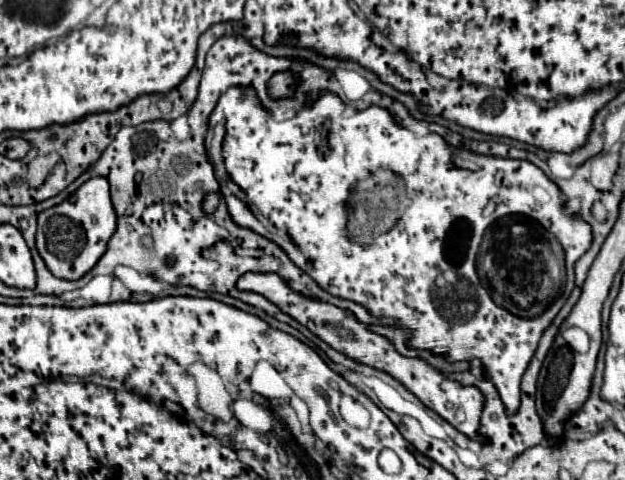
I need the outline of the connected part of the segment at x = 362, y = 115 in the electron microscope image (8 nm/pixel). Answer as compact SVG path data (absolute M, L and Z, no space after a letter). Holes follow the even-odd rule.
M232 86L232 88L228 88L228 92L224 92L224 94L220 96L220 100L218 100L218 104L216 104L216 108L214 108L214 112L212 112L210 118L208 118L206 144L208 144L208 140L212 140L212 130L214 130L214 126L220 126L220 124L222 124L224 130L226 130L224 140L222 140L222 158L224 158L224 164L226 164L226 172L230 174L232 182L234 182L240 190L244 190L248 202L250 202L252 206L256 206L256 208L260 210L260 214L264 214L264 216L272 222L272 226L274 226L276 230L280 230L280 234L274 234L274 232L270 232L270 230L264 230L264 226L262 226L262 228L258 228L258 234L266 236L268 240L272 240L274 244L278 244L280 248L284 248L284 252L288 254L288 258L290 258L300 270L304 270L322 290L330 292L332 296L338 296L338 298L344 298L344 300L352 300L352 302L364 306L372 316L376 316L376 318L380 318L380 320L392 318L394 324L396 324L400 330L404 330L404 332L410 334L408 348L426 350L426 352L430 352L430 354L434 354L434 356L442 356L448 364L458 364L458 362L464 362L464 360L472 362L474 358L478 358L480 364L482 364L482 368L486 370L486 374L488 374L490 380L494 382L494 386L496 386L496 390L498 390L498 394L500 394L500 398L502 398L502 402L504 402L504 406L506 406L506 412L508 412L510 416L516 414L516 412L518 412L518 406L520 406L520 380L522 380L522 374L524 374L524 370L528 368L528 364L530 364L530 360L532 360L532 356L534 356L534 352L536 352L536 348L538 348L540 336L542 336L544 330L552 324L552 320L556 318L556 314L560 312L560 308L564 306L564 302L568 300L568 296L570 296L570 292L572 292L572 288L574 288L574 264L576 264L576 260L578 260L580 256L584 256L586 250L588 250L590 244L592 244L592 228L590 228L590 224L584 222L584 220L582 220L580 216L576 216L576 214L566 214L566 212L564 212L564 198L562 198L560 188L544 174L544 170L540 170L536 164L532 164L532 162L528 162L528 160L512 160L512 158L498 158L498 156L480 156L480 154L476 154L476 152L472 152L472 150L450 146L450 144L448 144L440 134L436 134L436 132L430 132L430 134L418 138L418 136L414 136L408 128L400 126L390 110L386 110L386 108L382 108L382 106L376 106L376 104L368 106L366 110L358 110L358 112L354 112L352 116L344 116L344 110L346 110L346 104L342 102L342 98L340 98L338 94L328 92L328 90L322 90L320 96L318 96L310 106L304 106L302 110L298 110L298 114L296 114L294 118L284 120L284 122L278 122L278 120L272 120L272 116L268 114L268 110L262 106L262 102L260 102L260 98L256 96L256 90L254 90L254 88L248 88L248 86ZM378 168L392 170L394 174L398 174L398 176L404 180L404 184L406 184L406 188L408 188L408 196L412 198L412 204L410 204L410 208L406 208L406 212L402 214L402 218L398 220L398 224L396 224L390 232L378 236L376 242L374 242L372 246L362 248L362 246L352 244L352 242L348 240L348 236L346 236L346 218L344 218L346 204L344 204L344 202L346 202L346 198L348 198L348 194L350 194L350 192L348 192L350 186L352 186L356 180L368 178L368 174L370 174L372 170L378 170ZM498 172L502 172L502 178L504 178L504 176L516 176L516 186L515 184L512 186L514 190L511 186L508 186L508 183L501 183L500 188L496 186L496 174L498 174ZM494 194L497 194L497 206L494 211L495 219L507 214L532 216L534 220L538 220L540 224L544 224L544 228L548 228L548 232L552 232L552 234L560 240L560 244L562 244L562 248L564 248L564 252L566 252L566 272L568 272L566 284L564 284L564 288L560 290L560 296L558 296L540 316L534 316L532 320L524 320L524 318L520 318L520 316L512 316L508 310L504 310L504 308L492 304L492 298L488 296L488 292L486 292L486 290L480 286L480 282L476 280L476 254L478 254L478 248L480 248L480 240L482 240L482 236L484 236L484 230L495 221L492 220L492 218L486 218L486 216L482 214L482 210L484 210L484 206L490 202L490 198L492 198Z

